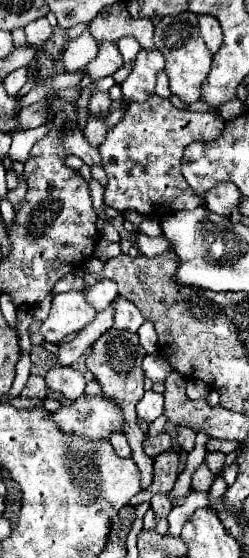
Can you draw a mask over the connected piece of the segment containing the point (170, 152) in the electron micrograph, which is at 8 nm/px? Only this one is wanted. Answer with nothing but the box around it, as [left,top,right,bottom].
[99,94,225,218]

